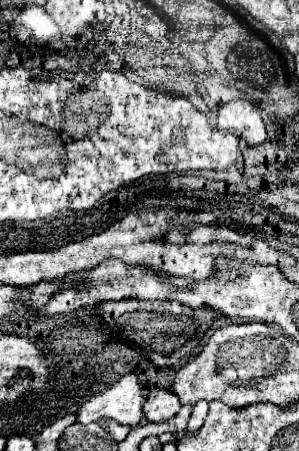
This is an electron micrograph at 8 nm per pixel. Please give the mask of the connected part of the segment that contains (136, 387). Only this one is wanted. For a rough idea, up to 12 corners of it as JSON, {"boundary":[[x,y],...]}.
{"boundary":[[126,374],[82,404],[78,422],[112,418],[136,428],[144,416],[138,378]]}

